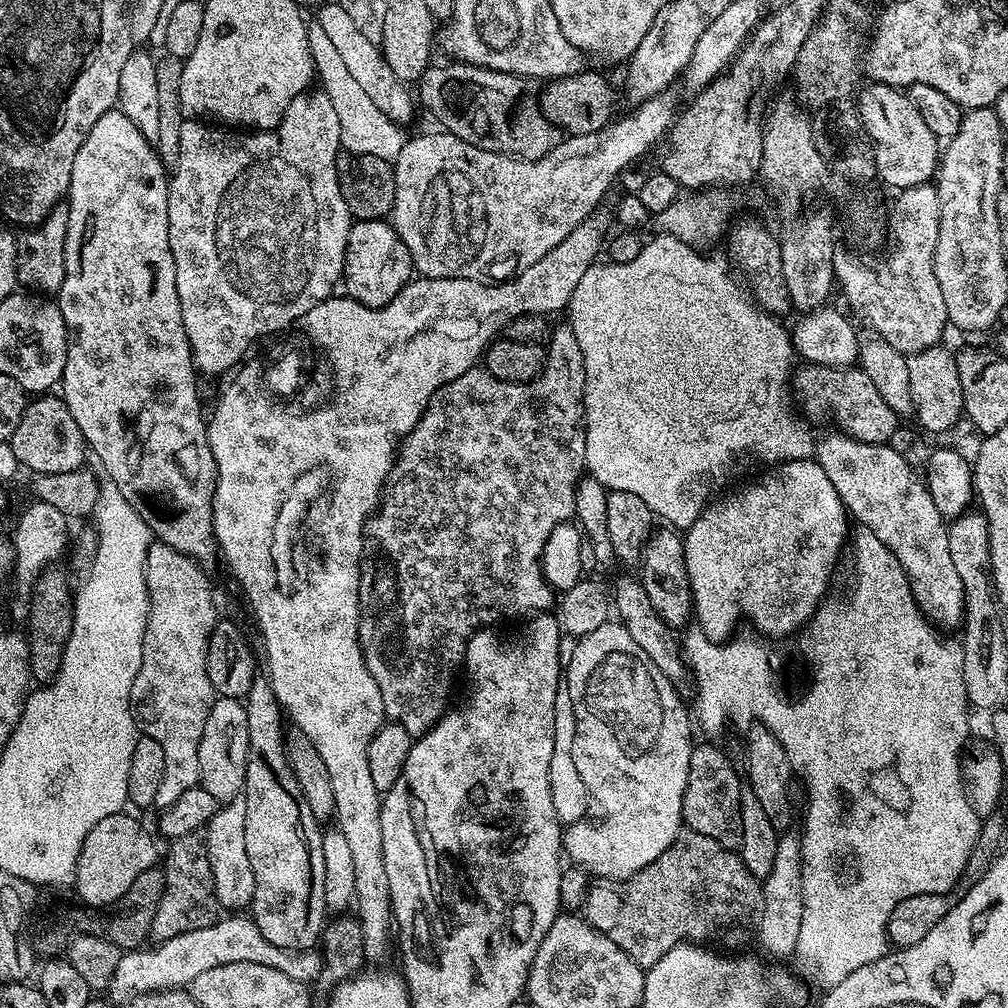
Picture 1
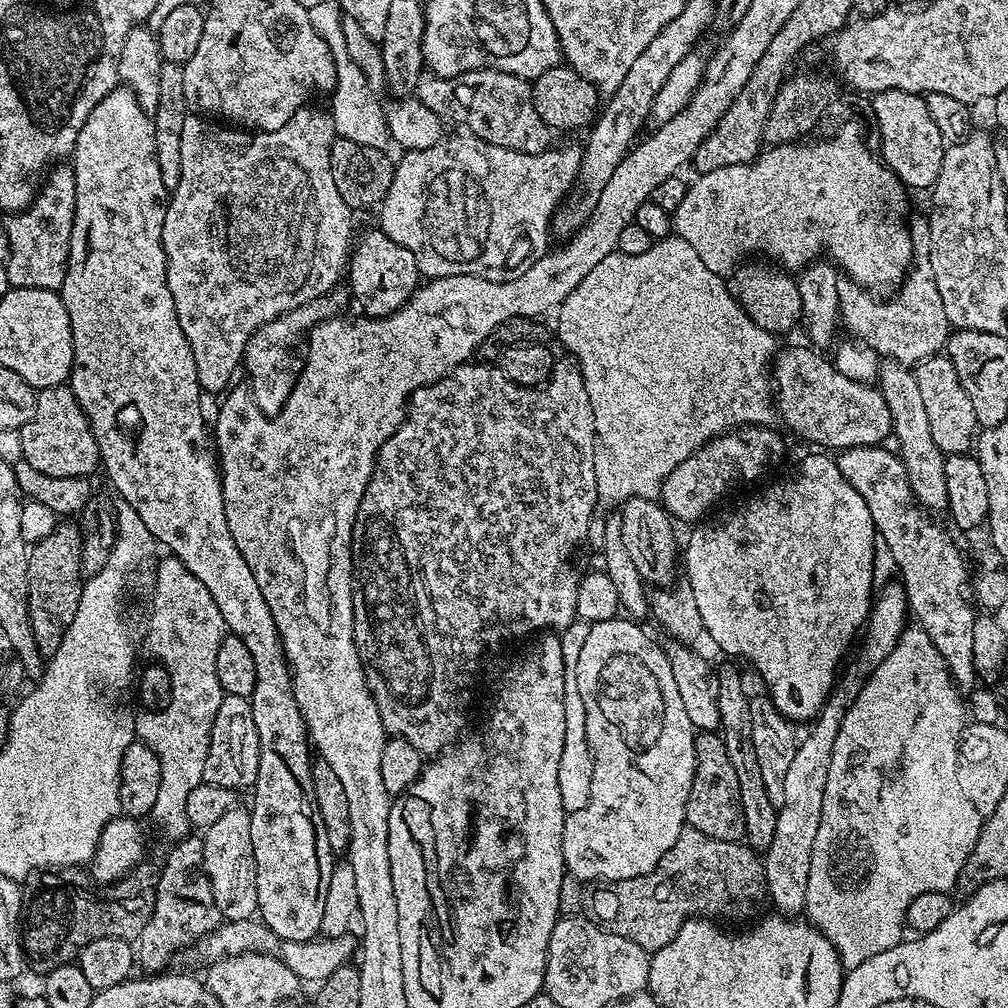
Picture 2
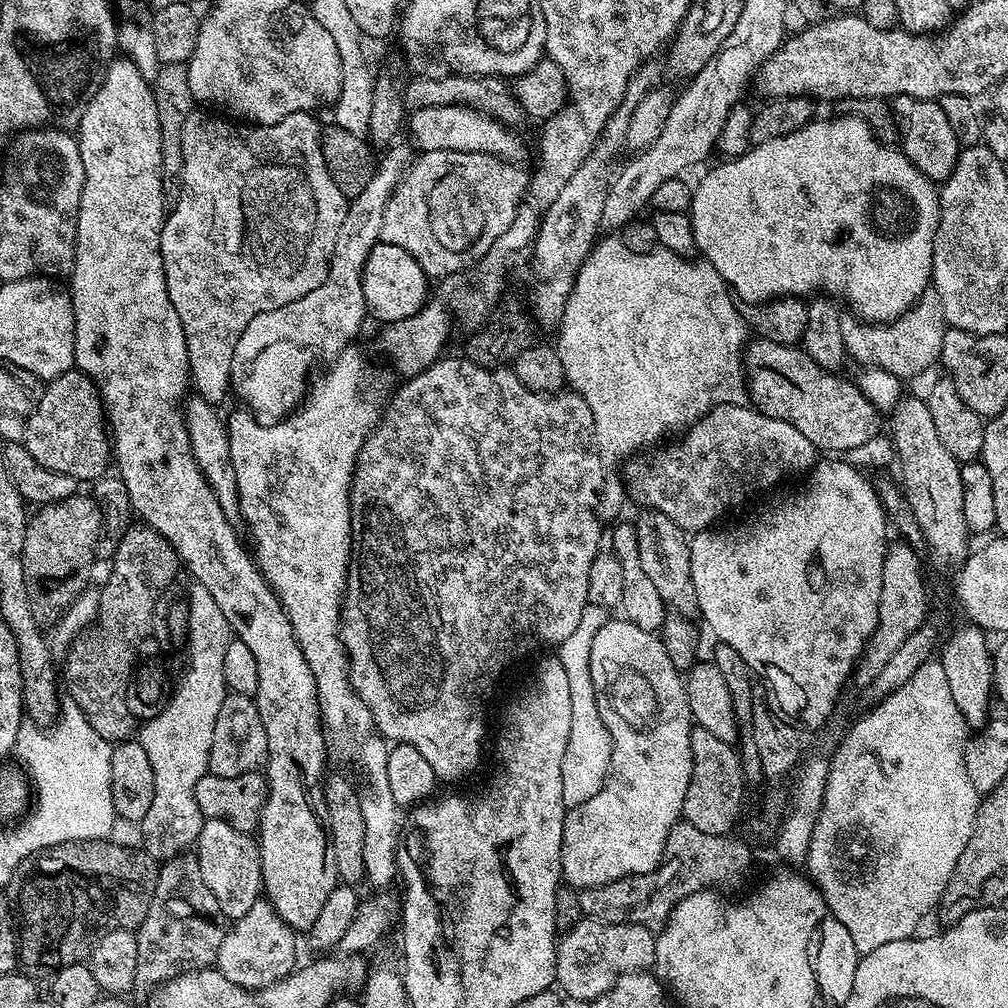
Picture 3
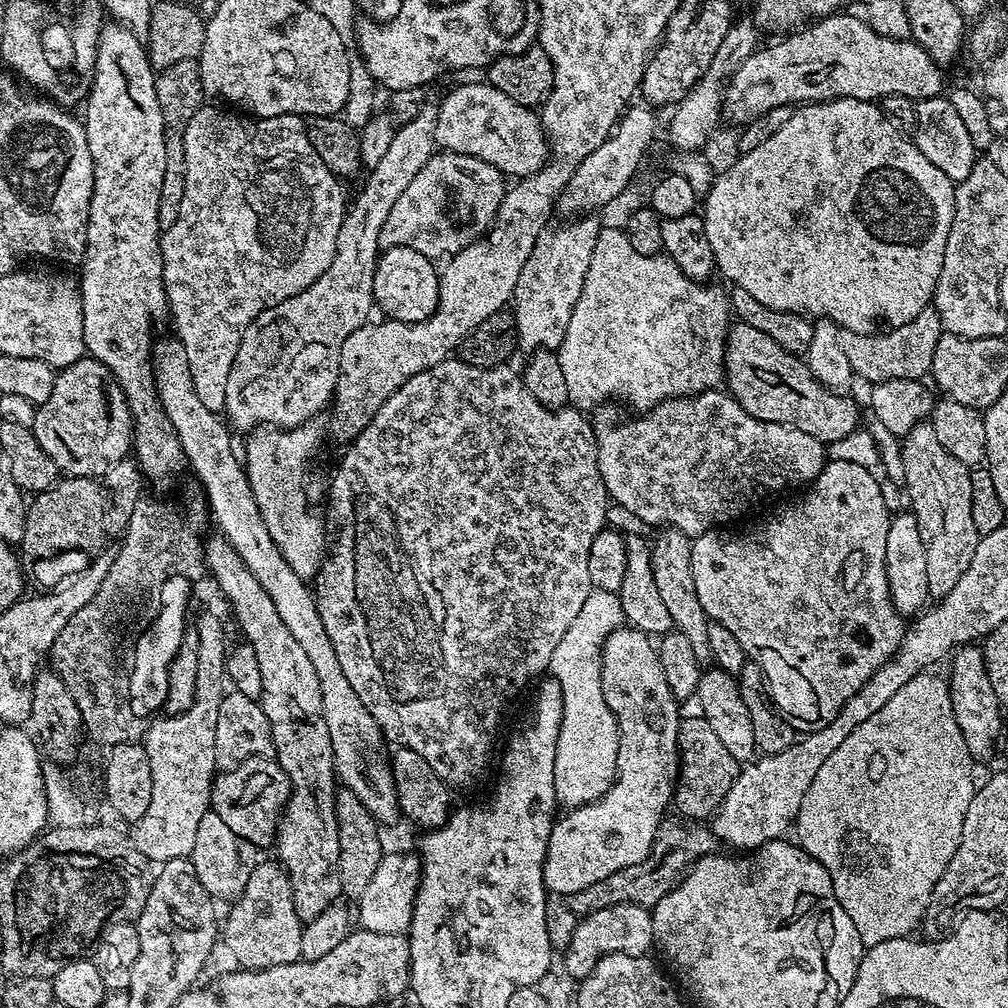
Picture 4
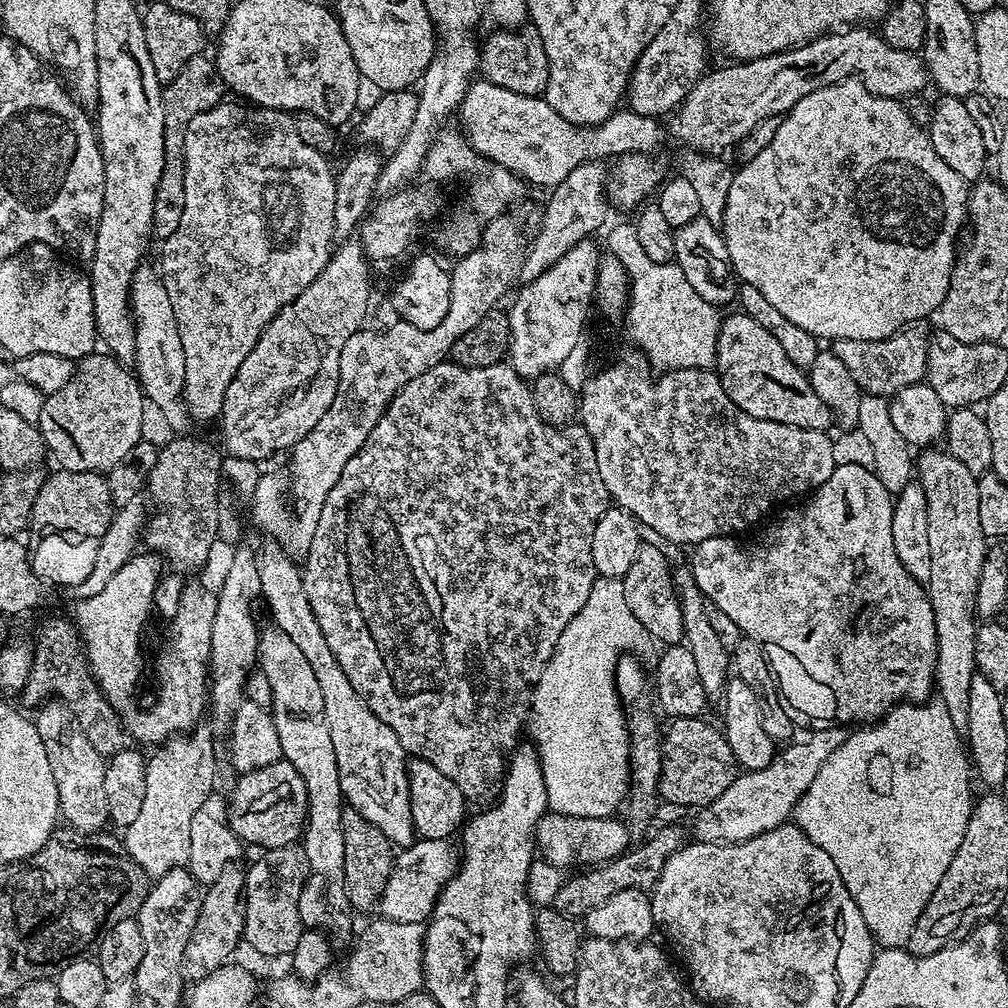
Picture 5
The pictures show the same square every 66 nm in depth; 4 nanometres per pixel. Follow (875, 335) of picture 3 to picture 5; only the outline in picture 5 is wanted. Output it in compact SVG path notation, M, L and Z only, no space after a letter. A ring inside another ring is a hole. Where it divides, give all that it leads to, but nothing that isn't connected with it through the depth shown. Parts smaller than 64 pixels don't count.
M909 326L885 340L833 340L830 350L841 360L861 393L891 398L896 392L925 379L928 336L920 326Z

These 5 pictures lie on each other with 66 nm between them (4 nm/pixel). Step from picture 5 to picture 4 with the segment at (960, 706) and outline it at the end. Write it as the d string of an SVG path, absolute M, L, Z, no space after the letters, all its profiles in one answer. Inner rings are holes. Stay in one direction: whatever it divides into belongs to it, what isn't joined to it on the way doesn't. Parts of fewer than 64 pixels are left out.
M921 422L903 437L904 482L908 488L910 510L922 533L922 546L926 546L926 582L928 595L941 598L950 594L974 557L975 547L981 538L978 526L974 526L972 505L972 472L934 434L931 422Z

